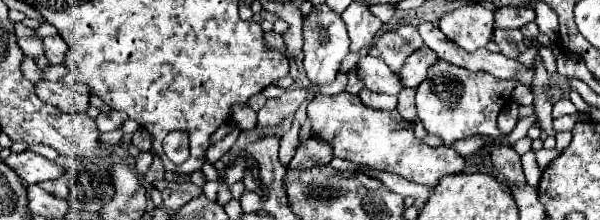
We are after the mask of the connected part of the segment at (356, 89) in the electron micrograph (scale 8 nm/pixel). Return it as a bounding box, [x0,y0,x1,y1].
[346,69,364,95]

